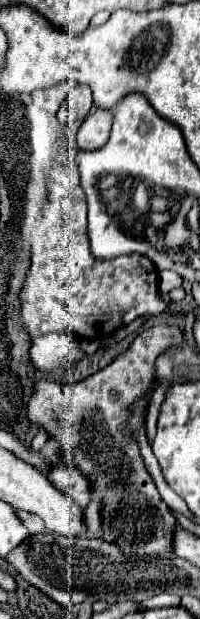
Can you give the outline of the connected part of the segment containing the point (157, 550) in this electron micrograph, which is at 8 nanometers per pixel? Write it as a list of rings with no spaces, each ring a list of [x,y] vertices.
[[[151,326],[137,334],[131,348],[119,356],[115,362],[111,362],[105,370],[89,376],[83,382],[77,384],[57,384],[57,382],[37,382],[33,398],[27,406],[27,416],[31,422],[39,424],[43,430],[51,434],[55,442],[59,442],[63,456],[75,456],[75,464],[79,464],[79,470],[91,480],[93,484],[93,496],[101,500],[103,504],[103,540],[113,542],[121,548],[121,552],[127,552],[127,556],[173,556],[171,544],[173,544],[173,528],[177,520],[173,518],[169,506],[161,500],[151,476],[145,470],[139,446],[135,444],[133,436],[129,434],[125,420],[129,416],[127,406],[141,398],[153,378],[155,378],[155,358],[169,346],[179,346],[183,342],[183,332],[177,326]]]

